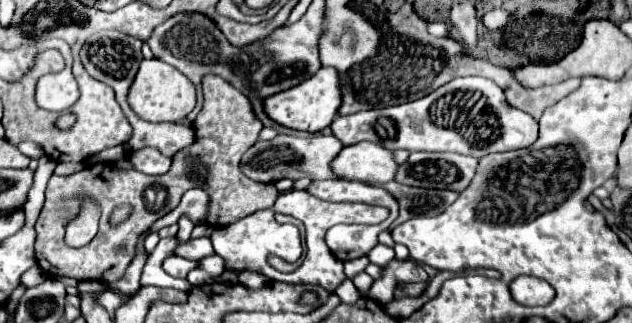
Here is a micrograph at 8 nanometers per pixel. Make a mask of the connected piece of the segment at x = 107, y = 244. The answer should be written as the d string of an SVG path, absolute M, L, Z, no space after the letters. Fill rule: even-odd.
M206 74L202 78L202 94L204 94L202 110L198 112L196 120L192 122L196 140L192 146L188 146L172 156L172 166L166 174L162 174L162 176L132 174L132 182L128 182L128 188L102 190L100 198L92 196L92 200L100 206L102 216L100 216L100 230L88 246L84 246L84 248L66 246L65 227L80 211L78 208L78 212L74 214L80 198L72 196L72 192L90 192L90 188L100 188L102 186L102 164L86 166L80 172L74 172L70 176L53 174L50 177L44 205L36 222L36 232L38 232L36 256L38 256L40 268L46 276L56 274L56 276L68 276L68 278L76 278L76 280L98 280L98 282L108 282L110 286L114 287L116 280L124 274L126 266L130 264L130 260L136 252L138 236L144 230L148 230L152 226L152 222L156 222L158 218L162 218L164 214L174 210L176 204L180 202L182 194L190 188L204 188L208 192L210 202L208 202L206 224L212 228L226 226L256 210L274 206L274 202L278 198L276 186L254 182L254 180L246 178L238 168L242 154L258 140L258 134L262 130L262 122L256 120L248 98L223 78L214 74ZM122 204L130 204L132 214L122 224L112 226L110 214L114 208L118 208Z

